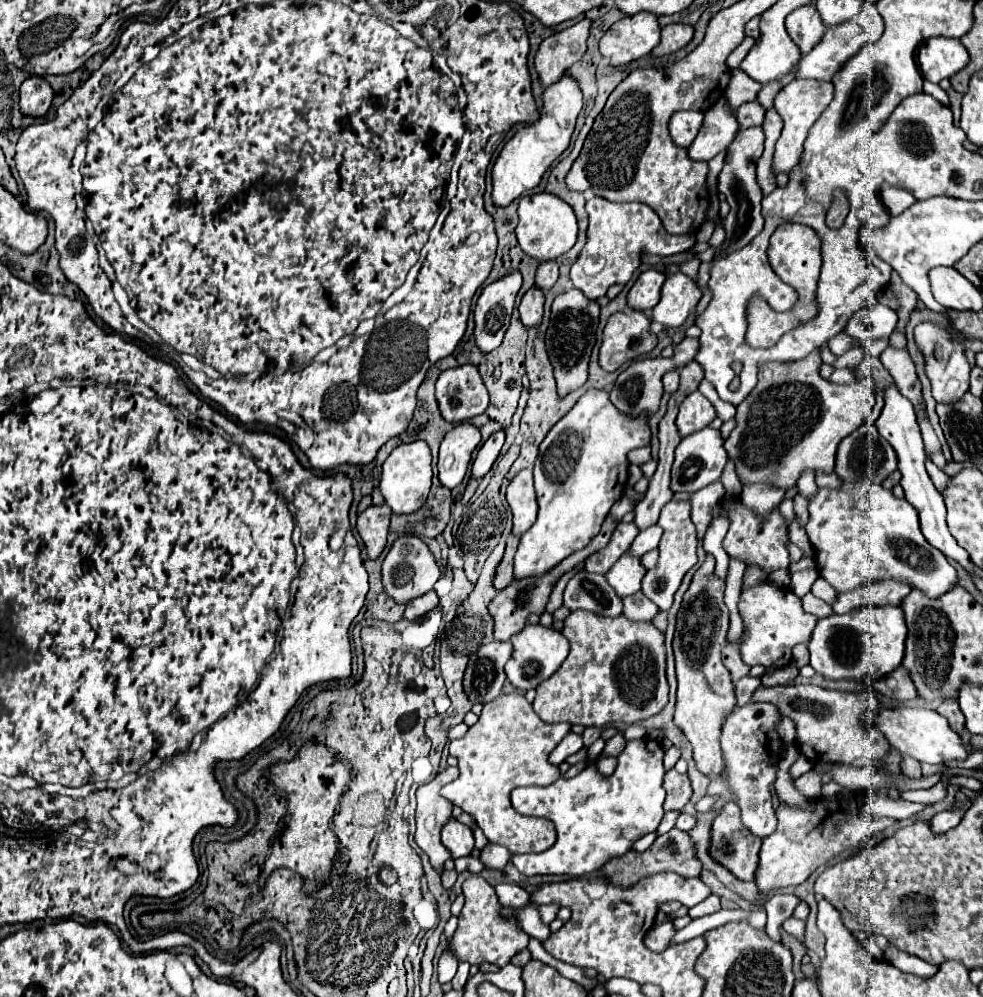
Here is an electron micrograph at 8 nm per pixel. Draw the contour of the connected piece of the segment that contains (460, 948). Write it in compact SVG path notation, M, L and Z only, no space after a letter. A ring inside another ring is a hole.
M472 875L464 881L462 889L464 889L466 903L464 903L460 917L458 917L458 929L450 941L450 949L452 949L454 957L458 961L466 961L470 965L480 965L480 963L488 961L488 963L502 967L502 965L510 963L510 959L516 953L520 953L522 949L528 947L530 937L526 937L518 929L516 921L506 921L498 915L500 901L496 897L494 887L486 879L482 879L480 875Z

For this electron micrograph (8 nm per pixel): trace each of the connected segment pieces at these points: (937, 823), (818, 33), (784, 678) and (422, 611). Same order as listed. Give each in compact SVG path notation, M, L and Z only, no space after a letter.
M958 809L942 811L930 821L930 827L932 827L934 833L946 833L948 829L956 827L962 821L962 817L964 817L964 811L958 811Z
M804 5L802 9L796 9L794 13L790 13L790 17L786 17L786 31L804 57L814 49L814 45L818 45L818 41L826 33L826 25L822 25L822 19L818 17L814 5Z
M788 665L784 669L768 669L766 675L762 677L762 685L764 687L776 687L776 685L788 685L794 681L794 677L798 675L798 667L796 665Z
M428 591L420 597L414 597L412 601L406 603L406 611L404 611L404 619L418 619L422 615L426 615L428 611L432 611L438 605L438 595L436 591Z

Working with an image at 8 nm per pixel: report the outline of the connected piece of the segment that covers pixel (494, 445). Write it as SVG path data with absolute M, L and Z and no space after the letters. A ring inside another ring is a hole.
M502 429L502 431L496 431L494 435L488 437L488 441L480 447L480 451L478 451L476 459L474 459L472 477L482 479L482 477L490 471L490 467L494 465L494 461L496 461L496 457L498 457L500 449L502 449L502 445L504 445L504 439L506 439L504 429Z

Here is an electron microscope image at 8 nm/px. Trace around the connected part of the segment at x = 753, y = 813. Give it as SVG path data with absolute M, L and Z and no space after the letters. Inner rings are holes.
M748 703L744 707L734 707L726 717L722 727L722 751L724 751L724 775L736 795L736 803L742 809L742 823L750 833L764 839L776 831L776 813L772 807L770 785L774 783L774 765L778 763L778 751L782 741L776 733L776 723L780 719L778 707L768 703Z

